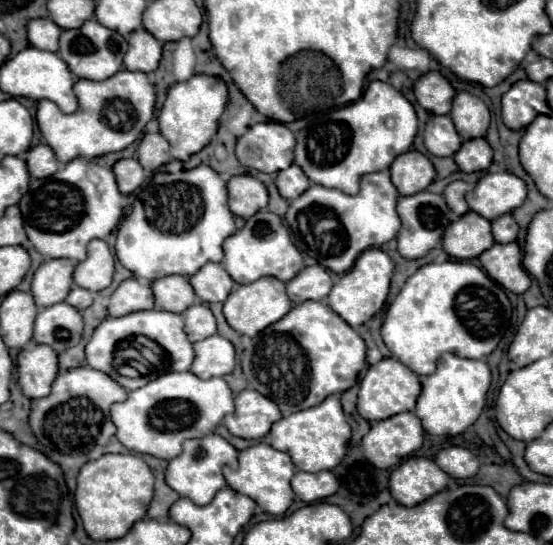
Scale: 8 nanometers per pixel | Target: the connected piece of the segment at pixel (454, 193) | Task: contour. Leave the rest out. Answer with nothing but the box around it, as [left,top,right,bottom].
[443,180,473,216]

